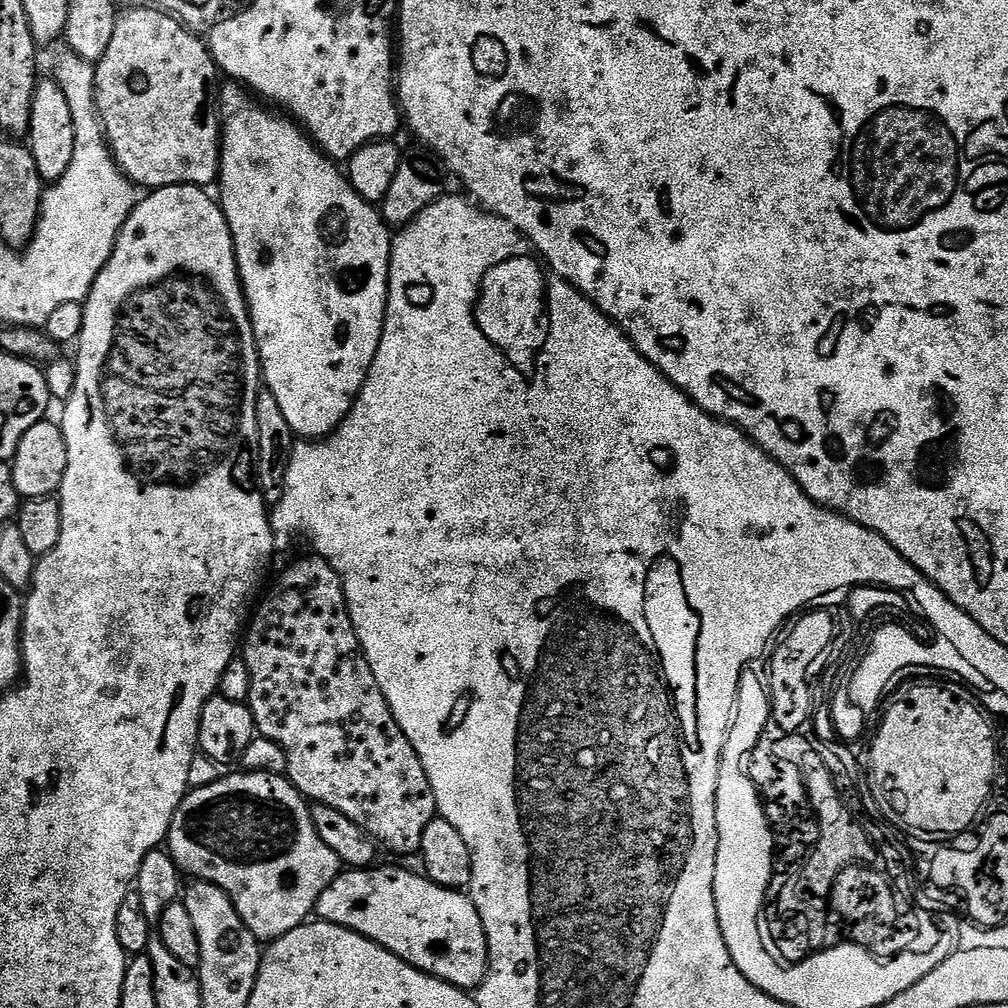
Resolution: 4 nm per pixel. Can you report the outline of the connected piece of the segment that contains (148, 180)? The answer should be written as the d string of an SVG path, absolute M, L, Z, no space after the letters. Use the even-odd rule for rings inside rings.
M141 6L141 8L132 8L129 12L121 11L116 17L113 38L106 47L106 54L95 61L96 69L96 113L100 115L100 123L104 130L106 143L112 150L112 156L116 164L124 175L132 181L133 184L144 190L155 190L165 188L166 186L178 186L179 184L194 184L197 186L208 186L208 183L215 181L220 175L220 133L222 125L220 123L220 114L217 105L214 103L214 88L212 92L212 83L218 77L218 69L212 61L212 54L208 51L207 43L200 40L195 31L189 30L175 16L161 12L159 8L150 8Z

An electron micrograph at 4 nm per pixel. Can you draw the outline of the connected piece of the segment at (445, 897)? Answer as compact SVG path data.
M380 867L341 871L322 890L315 915L328 924L362 934L419 972L447 980L455 988L479 988L488 973L488 943L471 895L435 884L419 871Z

